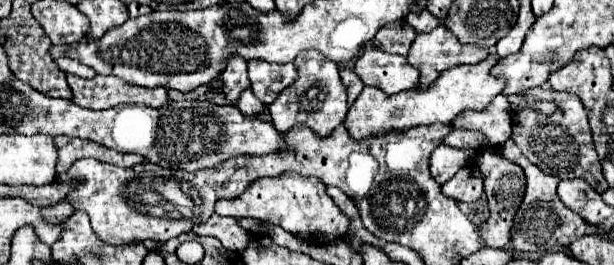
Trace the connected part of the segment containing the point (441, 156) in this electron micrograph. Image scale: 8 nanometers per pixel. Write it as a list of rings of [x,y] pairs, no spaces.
[[[440,144],[430,156],[430,174],[438,184],[444,184],[474,156],[476,152],[472,150],[456,150]]]

